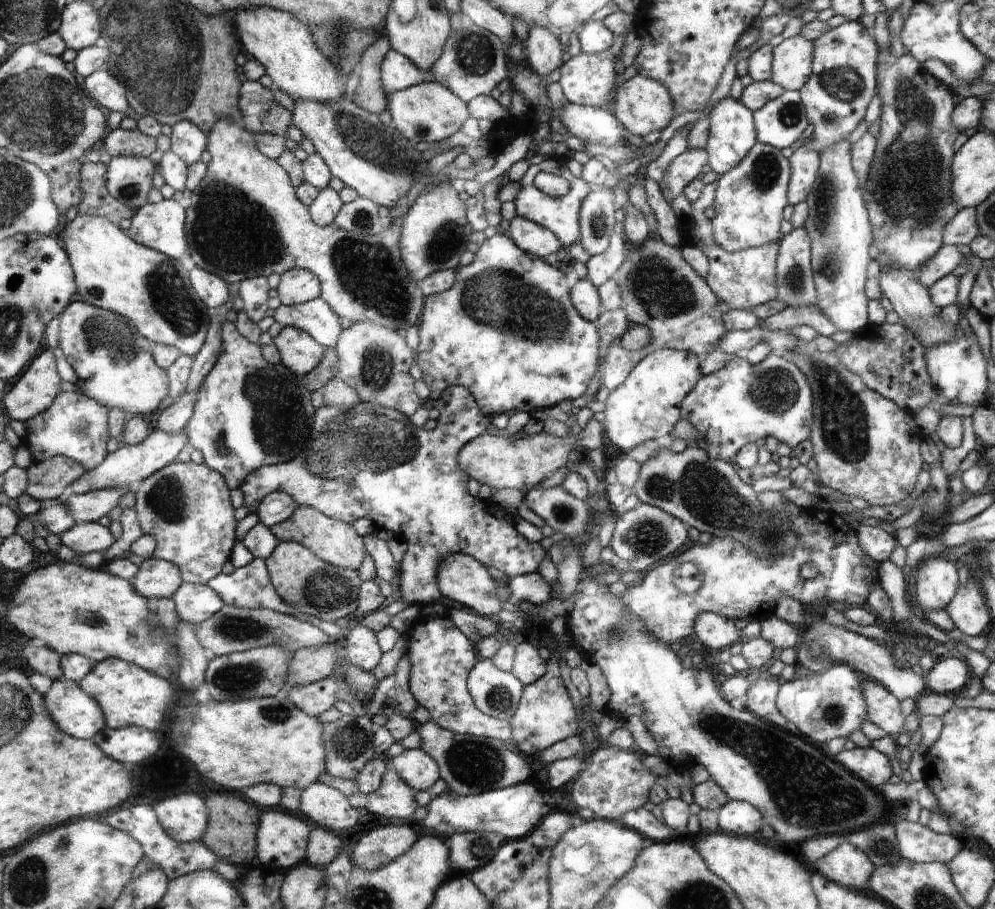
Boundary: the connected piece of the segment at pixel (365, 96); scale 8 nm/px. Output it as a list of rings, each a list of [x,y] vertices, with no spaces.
[[[382,33],[374,44],[366,48],[358,69],[360,82],[355,90],[355,103],[375,115],[379,115],[388,108],[380,64],[390,49],[392,49],[390,40],[385,33]]]

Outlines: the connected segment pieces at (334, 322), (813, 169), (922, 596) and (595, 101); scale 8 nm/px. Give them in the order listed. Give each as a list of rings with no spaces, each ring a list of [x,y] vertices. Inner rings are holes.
[[[321,297],[300,305],[288,306],[281,304],[275,310],[273,317],[276,322],[279,322],[284,327],[296,327],[303,329],[304,332],[311,333],[326,350],[335,346],[343,330],[340,326],[342,319],[331,308],[331,305],[322,300]]]
[[[802,145],[793,151],[789,157],[792,165],[791,188],[788,191],[788,200],[792,206],[805,201],[819,169],[819,153]]]
[[[928,558],[918,567],[916,600],[921,608],[938,610],[950,606],[958,594],[956,566],[944,558]]]
[[[607,51],[600,54],[586,54],[581,52],[573,56],[558,68],[555,78],[560,82],[566,100],[574,104],[603,107],[608,104],[608,94],[612,94],[614,78],[618,70],[614,70],[614,59],[608,56]]]

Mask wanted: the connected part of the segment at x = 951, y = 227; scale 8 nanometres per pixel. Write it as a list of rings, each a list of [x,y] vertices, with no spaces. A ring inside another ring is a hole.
[[[965,208],[959,210],[956,216],[948,222],[944,228],[942,242],[952,246],[968,246],[976,236],[979,235],[978,224],[976,224],[976,209]]]

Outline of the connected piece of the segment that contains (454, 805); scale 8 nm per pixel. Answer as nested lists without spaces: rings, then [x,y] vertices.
[[[534,783],[512,785],[512,788],[496,789],[476,796],[458,796],[454,791],[446,791],[434,797],[427,806],[426,818],[421,824],[441,832],[455,833],[494,832],[505,840],[522,839],[542,822],[542,794]]]

